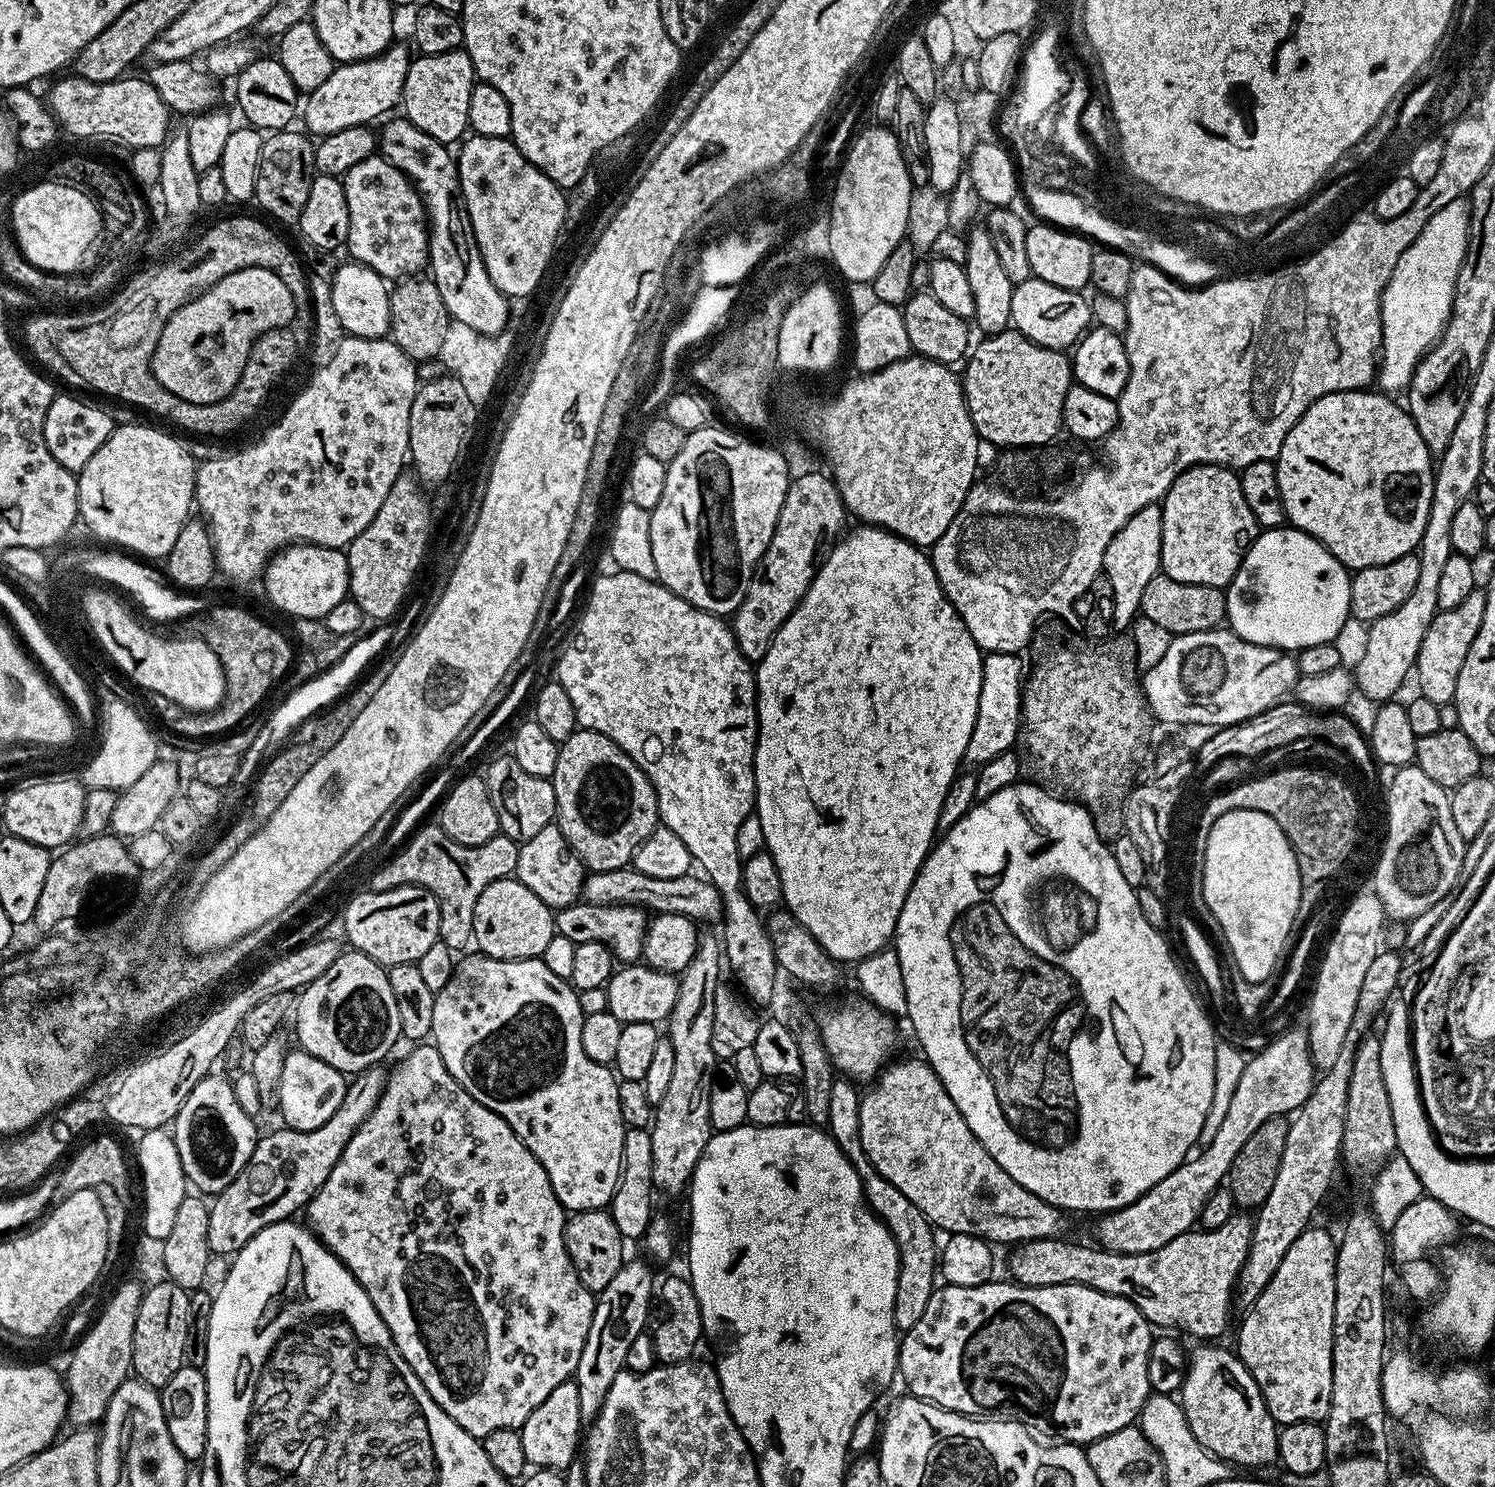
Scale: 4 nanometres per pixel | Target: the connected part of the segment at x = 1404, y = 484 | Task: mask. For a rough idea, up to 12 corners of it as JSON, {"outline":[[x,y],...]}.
{"outline":[[1335,392],[1274,461],[1287,523],[1349,570],[1415,553],[1434,453]]}

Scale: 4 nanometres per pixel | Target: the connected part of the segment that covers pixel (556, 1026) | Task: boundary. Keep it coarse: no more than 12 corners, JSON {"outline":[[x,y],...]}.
{"outline":[[461,955],[431,1043],[565,1210],[607,1209],[626,1125],[543,959]]}

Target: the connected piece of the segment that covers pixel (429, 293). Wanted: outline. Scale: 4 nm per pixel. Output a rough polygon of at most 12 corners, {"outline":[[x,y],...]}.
{"outline":[[431,278],[391,289],[390,338],[417,362],[444,348],[450,317]]}

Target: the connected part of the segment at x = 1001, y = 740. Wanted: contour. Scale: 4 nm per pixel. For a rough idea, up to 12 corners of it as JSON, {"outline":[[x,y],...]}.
{"outline":[[983,657],[978,714],[964,751],[979,766],[1013,751],[1026,664]]}

